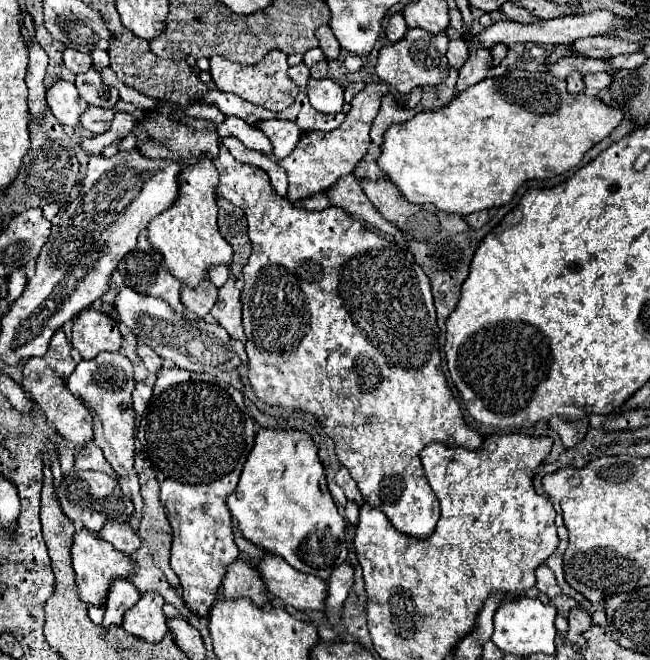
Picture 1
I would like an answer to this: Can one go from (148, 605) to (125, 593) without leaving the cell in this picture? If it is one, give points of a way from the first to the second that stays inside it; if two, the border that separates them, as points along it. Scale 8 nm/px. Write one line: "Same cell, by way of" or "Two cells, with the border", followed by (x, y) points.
Two cells, with the border (121, 625), (127, 610), (139, 602), (142, 593)

